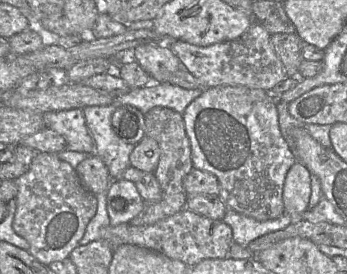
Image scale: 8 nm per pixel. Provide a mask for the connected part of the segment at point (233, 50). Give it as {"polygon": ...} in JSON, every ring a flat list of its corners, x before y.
{"polygon":[[253,22,240,37,212,44,197,46,176,41,169,48,180,59,184,67,205,86,245,86,270,91,287,78,282,61,270,41,271,34,261,25]]}

